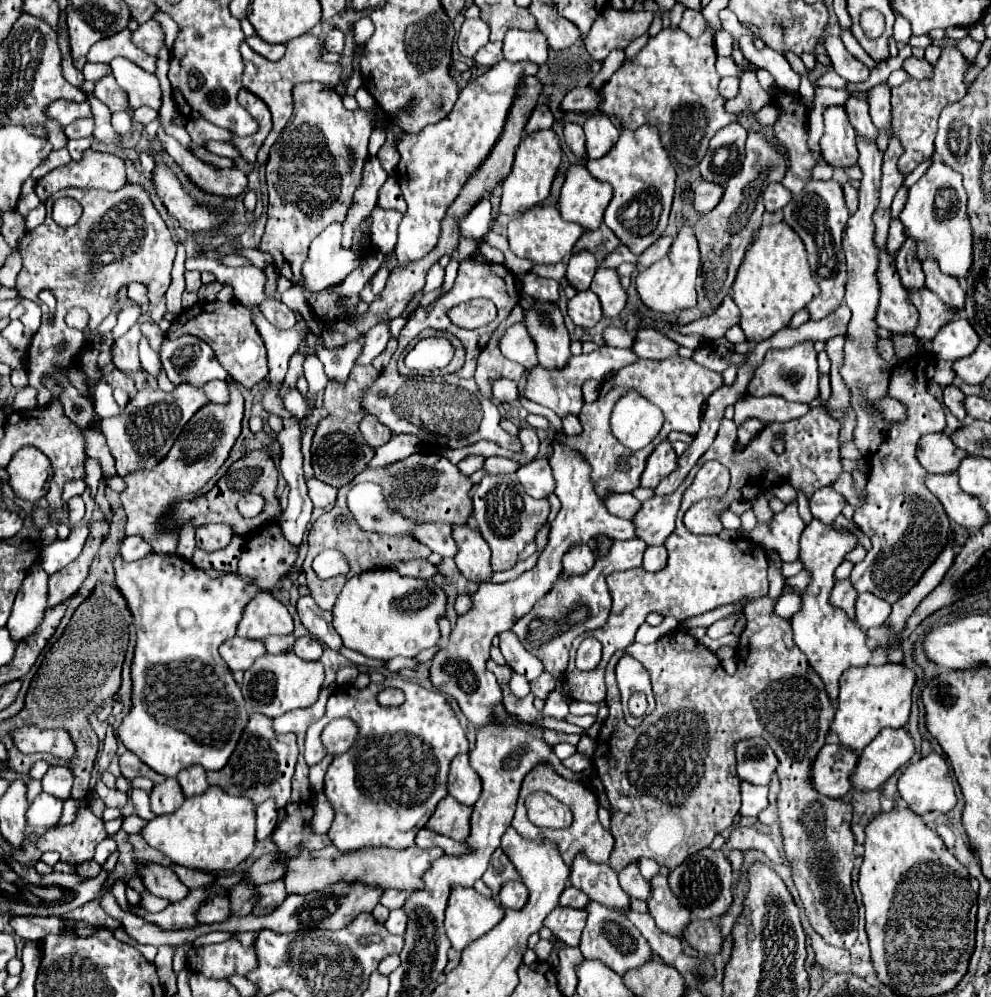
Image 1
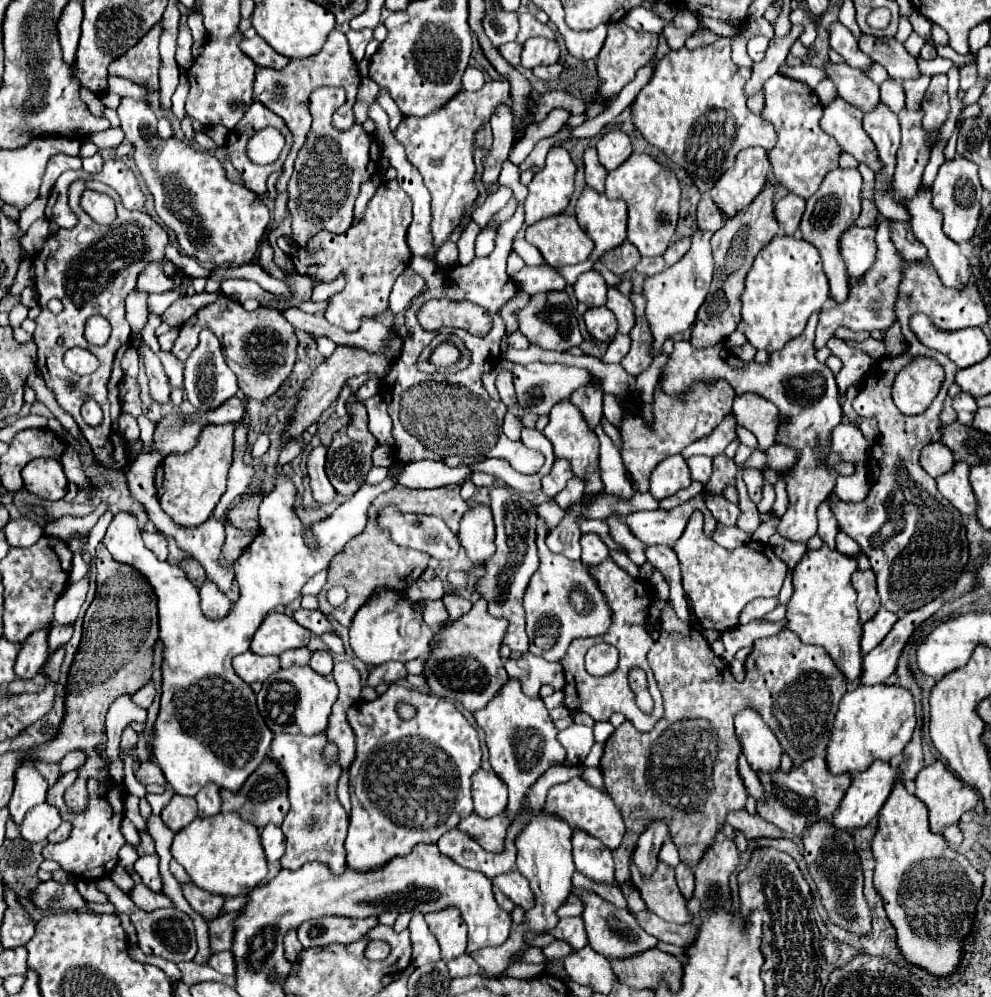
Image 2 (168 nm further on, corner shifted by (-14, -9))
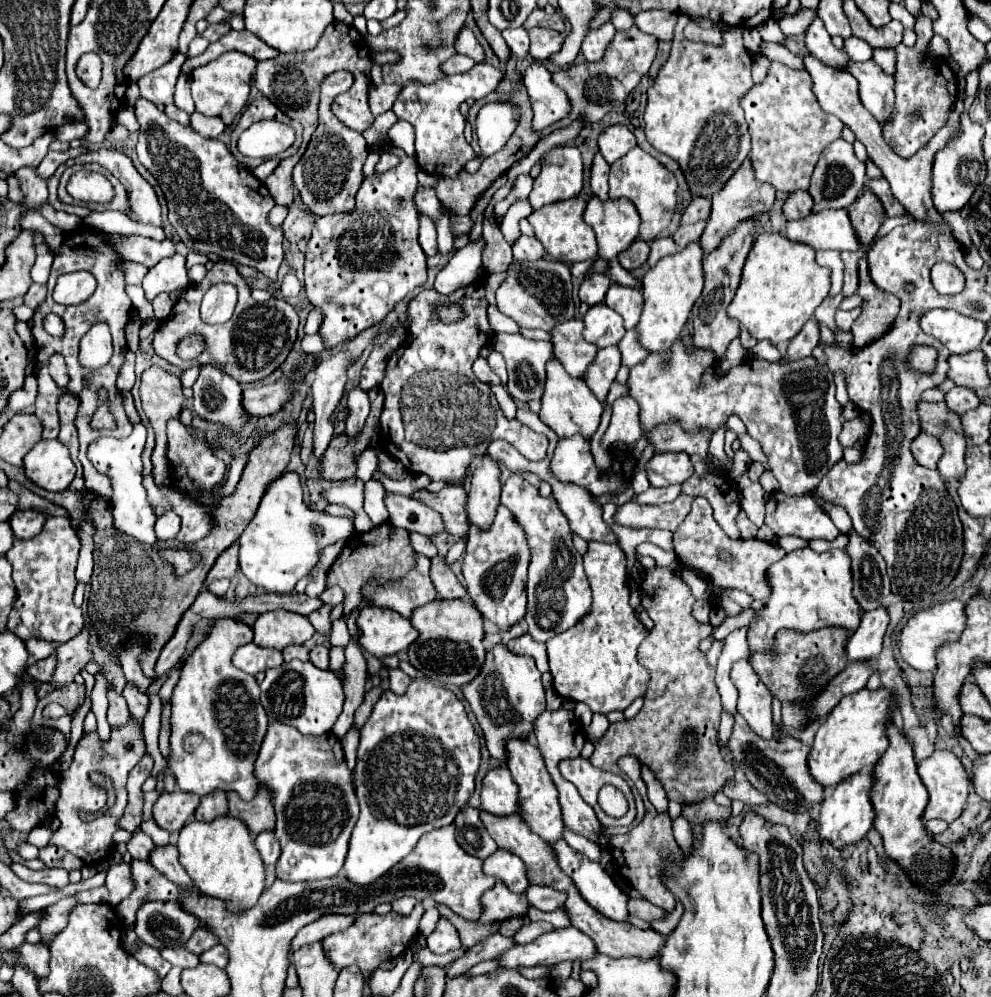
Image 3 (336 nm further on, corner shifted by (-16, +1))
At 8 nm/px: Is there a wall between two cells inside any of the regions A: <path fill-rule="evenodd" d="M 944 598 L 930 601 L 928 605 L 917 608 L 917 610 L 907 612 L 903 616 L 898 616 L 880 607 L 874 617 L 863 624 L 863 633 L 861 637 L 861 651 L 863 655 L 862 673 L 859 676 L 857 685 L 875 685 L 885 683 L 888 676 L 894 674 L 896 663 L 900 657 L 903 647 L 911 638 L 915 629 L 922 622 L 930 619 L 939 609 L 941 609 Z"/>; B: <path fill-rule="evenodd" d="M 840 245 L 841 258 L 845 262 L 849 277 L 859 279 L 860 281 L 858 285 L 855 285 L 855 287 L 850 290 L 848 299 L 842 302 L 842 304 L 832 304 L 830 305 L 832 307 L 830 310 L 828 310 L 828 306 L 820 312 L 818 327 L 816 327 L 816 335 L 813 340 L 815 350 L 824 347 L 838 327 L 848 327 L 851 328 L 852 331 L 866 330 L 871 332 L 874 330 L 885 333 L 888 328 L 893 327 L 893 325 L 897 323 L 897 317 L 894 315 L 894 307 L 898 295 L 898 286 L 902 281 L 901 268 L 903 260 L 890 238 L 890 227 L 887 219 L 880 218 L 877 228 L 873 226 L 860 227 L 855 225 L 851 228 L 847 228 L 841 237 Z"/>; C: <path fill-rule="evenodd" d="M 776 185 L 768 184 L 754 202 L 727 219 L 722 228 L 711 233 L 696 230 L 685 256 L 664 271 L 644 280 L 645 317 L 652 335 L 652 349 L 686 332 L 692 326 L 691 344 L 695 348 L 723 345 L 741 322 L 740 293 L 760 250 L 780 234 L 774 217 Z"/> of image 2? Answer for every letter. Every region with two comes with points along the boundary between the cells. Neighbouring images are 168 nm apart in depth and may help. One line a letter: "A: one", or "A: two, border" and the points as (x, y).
A: two, border (899, 616), (884, 638), (863, 655)
B: two, border (876, 228), (874, 234), (876, 244), (875, 259), (871, 268), (860, 280)
C: two, border (713, 233), (710, 239), (714, 263), (712, 276), (708, 293), (697, 309), (692, 327)

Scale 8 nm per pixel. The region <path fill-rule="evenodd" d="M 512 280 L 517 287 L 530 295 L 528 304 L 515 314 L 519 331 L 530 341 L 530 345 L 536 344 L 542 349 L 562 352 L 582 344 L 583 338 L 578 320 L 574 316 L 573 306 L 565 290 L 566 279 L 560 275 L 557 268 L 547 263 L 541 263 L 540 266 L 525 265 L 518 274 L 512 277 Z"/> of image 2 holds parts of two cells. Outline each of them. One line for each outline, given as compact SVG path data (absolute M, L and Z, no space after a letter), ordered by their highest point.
M541 263L540 266L525 265L518 274L512 277L517 287L527 292L527 295L537 295L537 292L552 292L566 289L566 279L557 268Z
M565 289L552 292L537 292L537 295L530 295L528 304L518 312L516 311L515 314L519 331L530 341L530 345L536 344L542 349L562 352L582 344L582 334L570 302Z

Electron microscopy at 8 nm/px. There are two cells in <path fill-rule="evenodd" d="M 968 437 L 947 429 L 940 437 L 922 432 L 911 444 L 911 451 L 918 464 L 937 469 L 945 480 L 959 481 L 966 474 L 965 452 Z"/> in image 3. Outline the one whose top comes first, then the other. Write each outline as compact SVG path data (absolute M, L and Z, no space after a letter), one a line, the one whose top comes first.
M947 429L940 437L944 455L937 465L942 479L959 481L966 474L965 452L969 443L968 437Z
M922 432L911 444L911 451L918 464L928 469L937 469L938 462L944 455L944 448L937 436Z

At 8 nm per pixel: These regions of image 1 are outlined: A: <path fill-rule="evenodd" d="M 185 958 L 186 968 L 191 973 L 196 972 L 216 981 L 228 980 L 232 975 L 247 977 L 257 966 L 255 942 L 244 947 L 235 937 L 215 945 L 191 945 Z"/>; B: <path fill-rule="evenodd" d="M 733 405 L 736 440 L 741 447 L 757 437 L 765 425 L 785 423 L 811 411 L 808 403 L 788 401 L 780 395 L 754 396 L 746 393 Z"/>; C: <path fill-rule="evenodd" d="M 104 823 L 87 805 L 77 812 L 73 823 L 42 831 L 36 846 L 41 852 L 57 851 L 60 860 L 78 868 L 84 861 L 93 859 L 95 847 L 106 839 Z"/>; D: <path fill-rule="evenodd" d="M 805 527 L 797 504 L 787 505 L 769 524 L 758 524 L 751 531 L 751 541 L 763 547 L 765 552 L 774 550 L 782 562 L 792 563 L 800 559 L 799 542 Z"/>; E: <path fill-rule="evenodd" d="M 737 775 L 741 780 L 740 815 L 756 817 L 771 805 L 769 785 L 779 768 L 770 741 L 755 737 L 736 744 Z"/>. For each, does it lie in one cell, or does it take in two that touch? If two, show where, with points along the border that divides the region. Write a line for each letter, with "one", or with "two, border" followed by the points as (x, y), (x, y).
A: one
B: two, border (764, 425), (756, 417), (752, 416), (737, 426)
C: one
D: one
E: two, border (741, 781), (745, 780), (752, 784), (767, 786)

